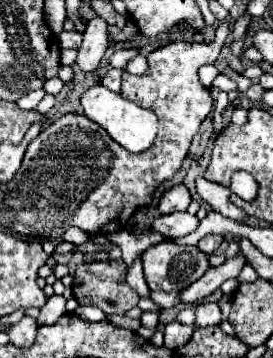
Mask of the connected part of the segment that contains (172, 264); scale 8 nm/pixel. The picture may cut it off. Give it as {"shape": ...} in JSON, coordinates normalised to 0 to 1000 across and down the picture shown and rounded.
{"shape":[[[590,673],[524,707],[524,751],[546,807],[670,813],[766,751],[766,718],[722,690]]]}

